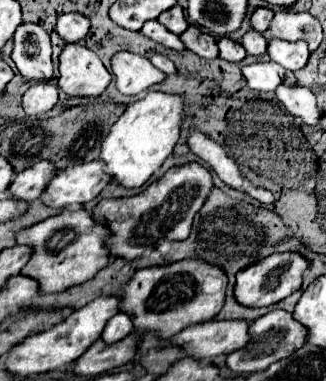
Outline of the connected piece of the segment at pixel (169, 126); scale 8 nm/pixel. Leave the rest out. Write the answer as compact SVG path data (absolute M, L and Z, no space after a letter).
M150 90L142 100L130 104L108 132L106 142L102 142L100 160L106 164L110 182L116 182L122 188L140 188L172 154L184 118L184 102L178 94Z

